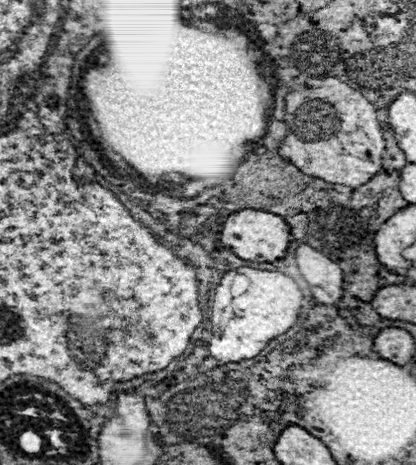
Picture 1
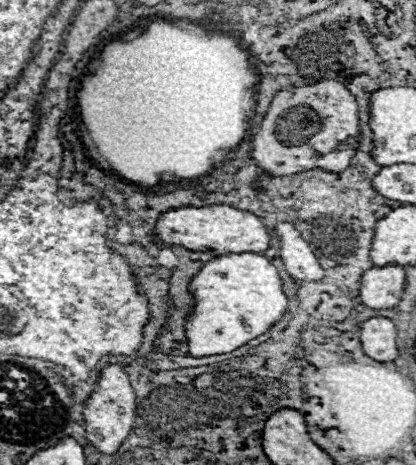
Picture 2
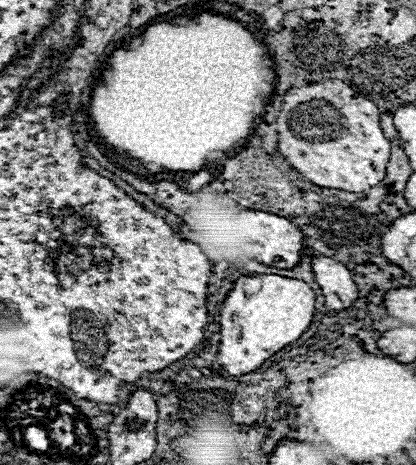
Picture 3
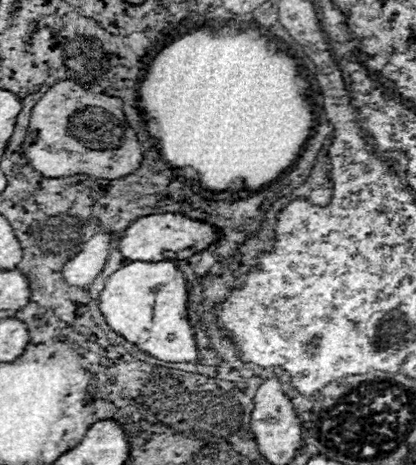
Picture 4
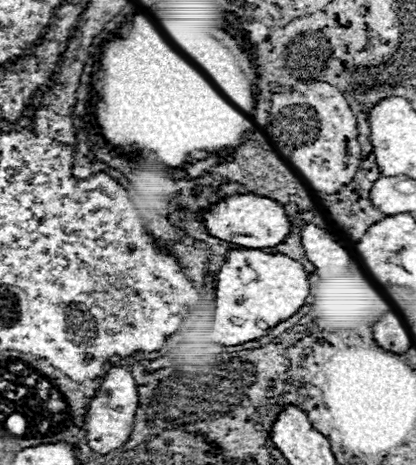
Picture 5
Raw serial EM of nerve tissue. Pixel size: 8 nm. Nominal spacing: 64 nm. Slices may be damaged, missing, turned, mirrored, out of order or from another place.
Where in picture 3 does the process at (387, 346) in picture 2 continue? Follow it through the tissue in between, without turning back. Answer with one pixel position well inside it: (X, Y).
(403, 345)

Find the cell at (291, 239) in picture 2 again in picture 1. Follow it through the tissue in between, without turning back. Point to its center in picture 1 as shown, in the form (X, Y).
(325, 277)

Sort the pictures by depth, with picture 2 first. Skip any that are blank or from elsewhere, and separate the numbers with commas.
2, 4, 5, 1, 3

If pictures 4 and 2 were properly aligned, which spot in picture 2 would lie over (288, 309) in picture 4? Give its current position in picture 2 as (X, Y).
(105, 301)

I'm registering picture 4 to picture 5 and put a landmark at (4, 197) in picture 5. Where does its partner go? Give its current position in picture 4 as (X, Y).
(397, 216)

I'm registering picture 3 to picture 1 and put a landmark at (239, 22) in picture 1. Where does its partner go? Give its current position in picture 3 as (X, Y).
(237, 16)

